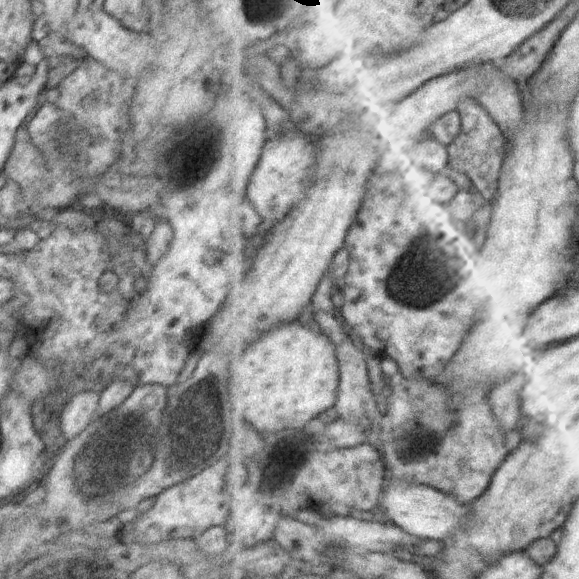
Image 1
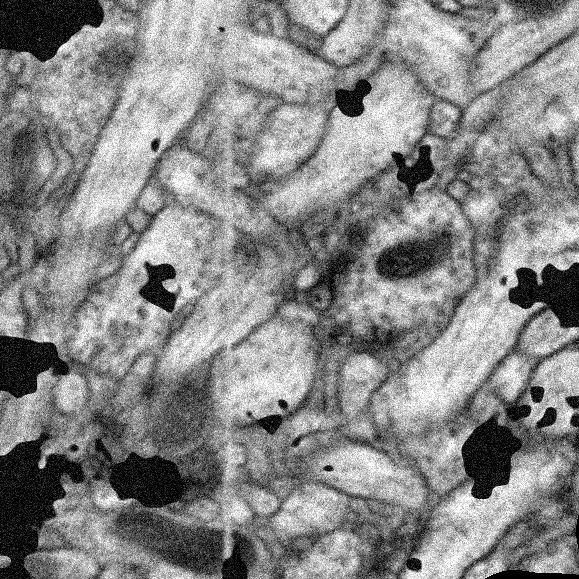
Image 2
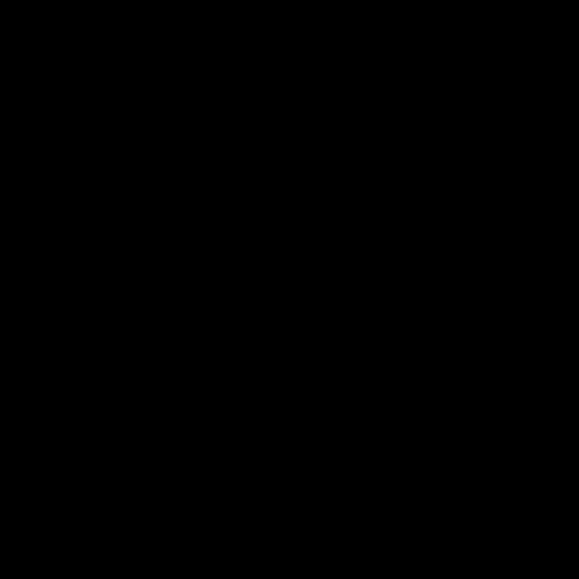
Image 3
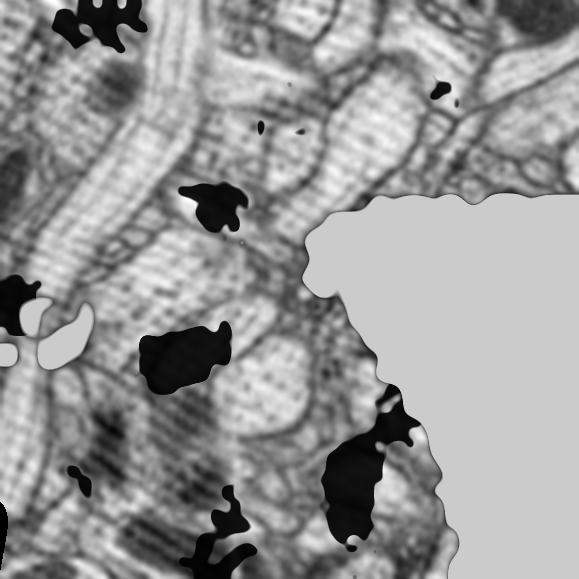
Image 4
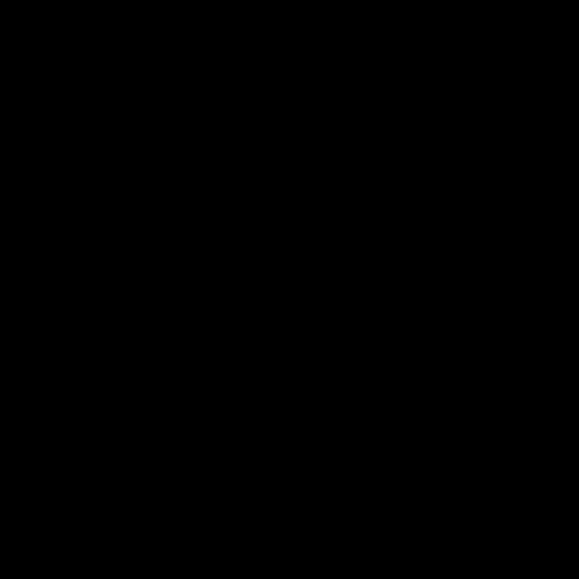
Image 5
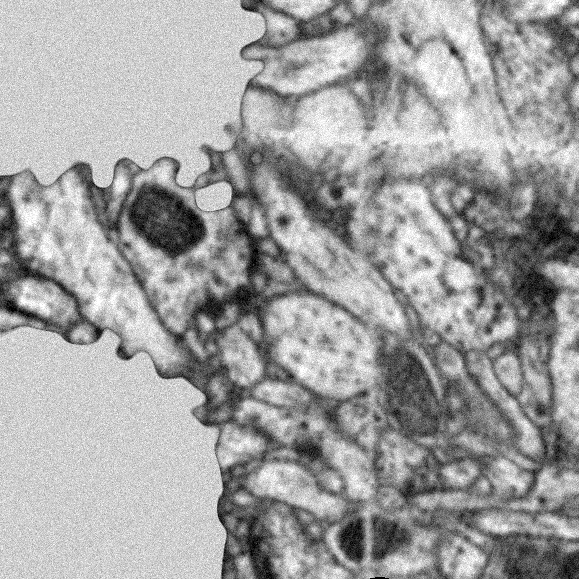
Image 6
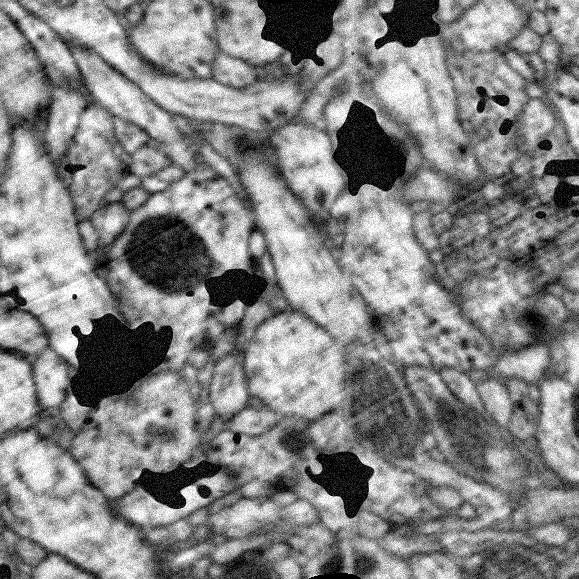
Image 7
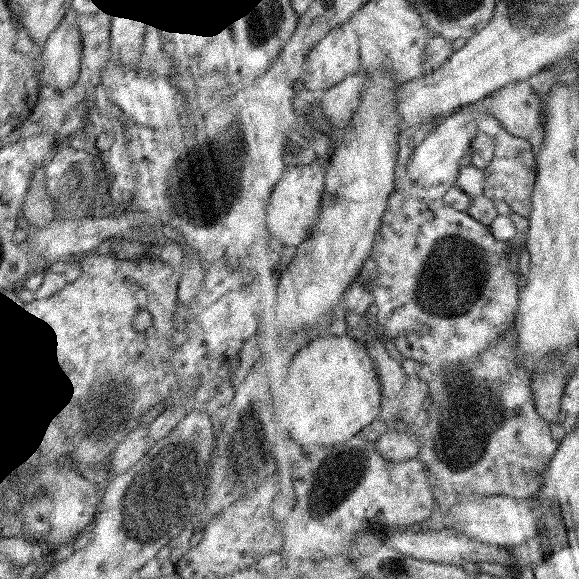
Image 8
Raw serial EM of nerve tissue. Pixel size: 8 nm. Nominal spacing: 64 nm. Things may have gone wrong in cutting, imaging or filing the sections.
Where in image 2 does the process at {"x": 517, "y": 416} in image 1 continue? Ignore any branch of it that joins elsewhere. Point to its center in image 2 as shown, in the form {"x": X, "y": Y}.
{"x": 487, "y": 406}

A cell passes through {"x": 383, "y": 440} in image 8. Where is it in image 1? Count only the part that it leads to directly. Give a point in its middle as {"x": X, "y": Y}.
{"x": 344, "y": 434}

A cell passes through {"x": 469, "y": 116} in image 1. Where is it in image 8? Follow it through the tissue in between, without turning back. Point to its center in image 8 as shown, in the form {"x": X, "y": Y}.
{"x": 511, "y": 177}

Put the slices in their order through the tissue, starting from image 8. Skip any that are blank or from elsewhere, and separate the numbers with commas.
8, 1, 7, 6, 2, 4

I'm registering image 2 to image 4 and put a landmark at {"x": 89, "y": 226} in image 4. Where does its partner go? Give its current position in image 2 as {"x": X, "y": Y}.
{"x": 103, "y": 211}

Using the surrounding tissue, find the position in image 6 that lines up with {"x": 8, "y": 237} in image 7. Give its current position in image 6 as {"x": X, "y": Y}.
{"x": 28, "y": 202}

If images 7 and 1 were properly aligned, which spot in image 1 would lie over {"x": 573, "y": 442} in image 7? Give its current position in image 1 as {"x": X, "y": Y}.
{"x": 3, "y": 454}

